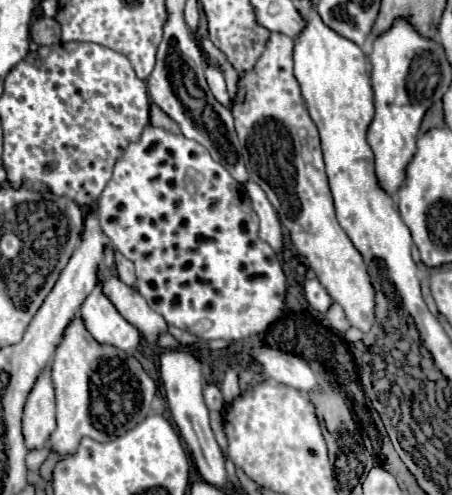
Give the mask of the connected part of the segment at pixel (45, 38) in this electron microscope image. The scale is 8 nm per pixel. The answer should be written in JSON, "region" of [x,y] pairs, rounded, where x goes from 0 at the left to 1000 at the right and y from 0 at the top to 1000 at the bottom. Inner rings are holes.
{"region":[[[88,34],[66,55],[66,75],[80,91],[119,91],[133,83],[133,51],[119,34]]]}

